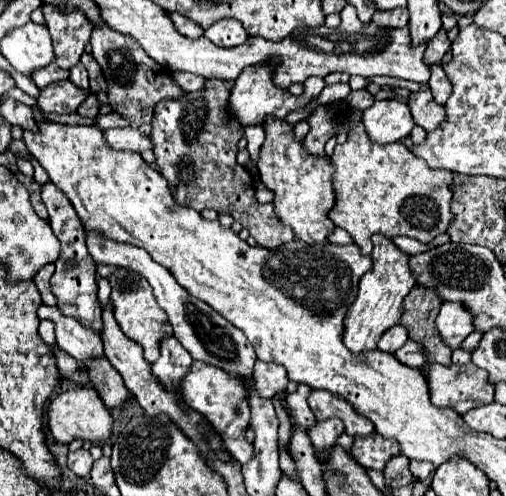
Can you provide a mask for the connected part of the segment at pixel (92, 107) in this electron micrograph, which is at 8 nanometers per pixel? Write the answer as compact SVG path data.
M89 95L89 97L81 103L81 107L77 109L77 113L79 113L81 117L97 117L97 115L99 115L99 107L101 107L101 103L97 101L97 97L95 97L95 95Z

